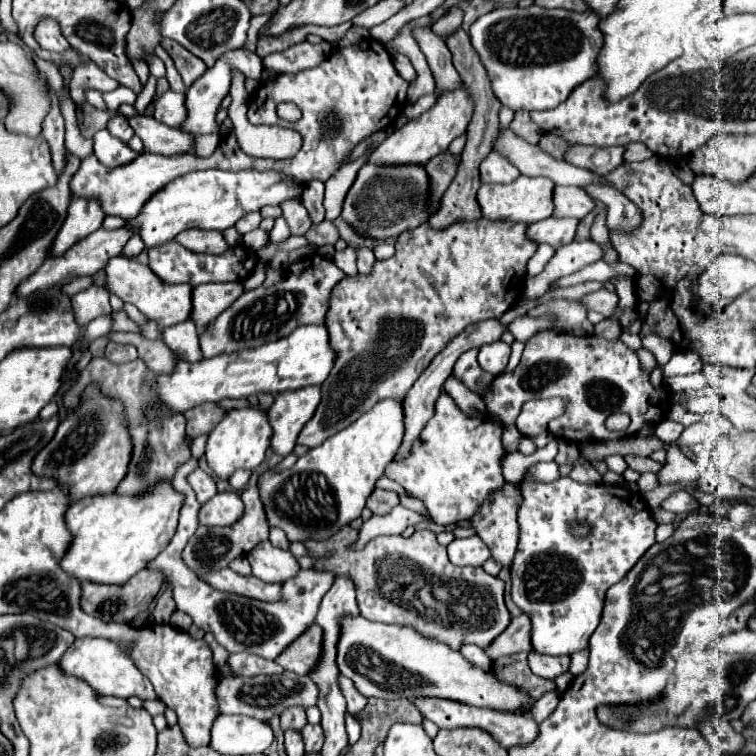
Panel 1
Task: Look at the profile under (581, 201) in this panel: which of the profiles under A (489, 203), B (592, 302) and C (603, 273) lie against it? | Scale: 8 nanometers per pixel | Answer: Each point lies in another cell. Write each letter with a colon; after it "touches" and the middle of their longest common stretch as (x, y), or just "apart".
A: touches (552, 201)
B: apart
C: apart

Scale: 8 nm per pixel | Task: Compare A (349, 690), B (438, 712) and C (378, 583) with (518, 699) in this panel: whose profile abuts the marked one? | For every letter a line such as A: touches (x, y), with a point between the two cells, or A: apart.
A: touches (354, 684)
B: touches (467, 703)
C: touches (412, 628)

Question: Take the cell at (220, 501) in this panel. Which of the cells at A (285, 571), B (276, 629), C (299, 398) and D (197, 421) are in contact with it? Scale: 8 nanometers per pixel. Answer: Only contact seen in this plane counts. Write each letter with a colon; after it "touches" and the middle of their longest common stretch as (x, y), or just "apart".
A: apart
B: touches (197, 514)
C: apart
D: apart

